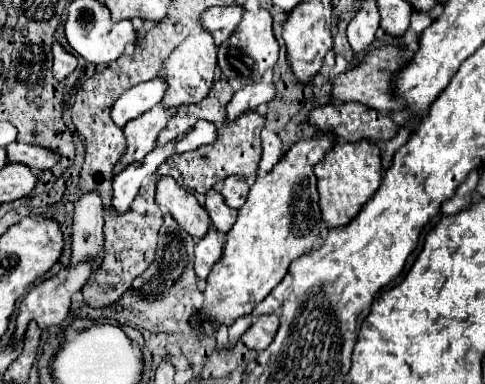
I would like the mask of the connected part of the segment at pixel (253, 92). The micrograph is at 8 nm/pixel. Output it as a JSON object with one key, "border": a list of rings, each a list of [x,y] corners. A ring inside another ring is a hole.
{"border":[[[252,83],[242,87],[240,91],[236,91],[236,95],[232,97],[232,101],[226,107],[226,117],[232,121],[236,119],[240,113],[248,111],[248,109],[256,109],[262,103],[272,101],[276,95],[276,87],[272,83]]]}

